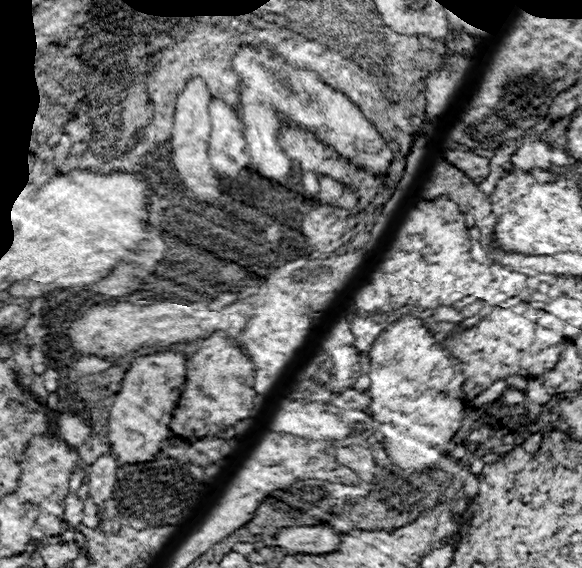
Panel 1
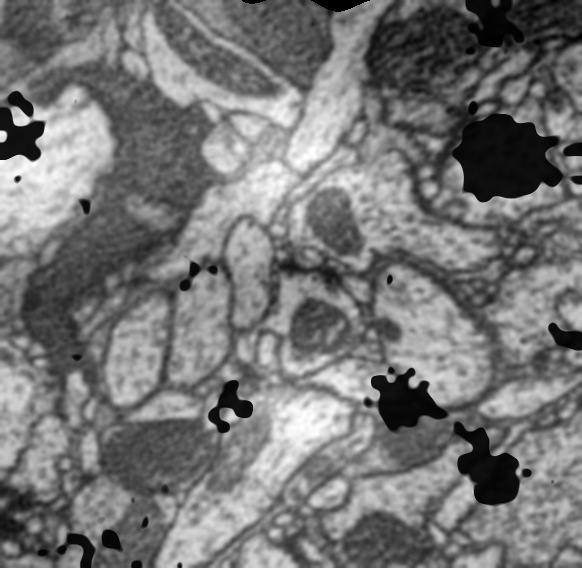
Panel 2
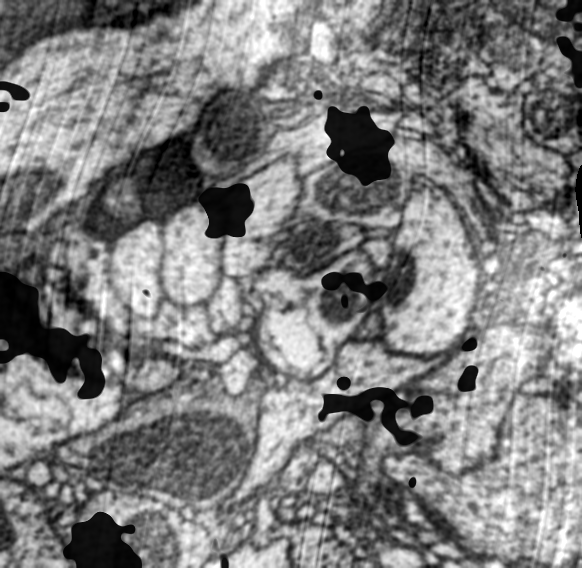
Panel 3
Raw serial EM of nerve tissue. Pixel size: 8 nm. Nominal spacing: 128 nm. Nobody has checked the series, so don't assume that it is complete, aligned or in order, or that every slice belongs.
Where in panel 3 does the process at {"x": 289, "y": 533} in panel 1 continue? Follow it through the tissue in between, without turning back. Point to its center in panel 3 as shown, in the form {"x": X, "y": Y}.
{"x": 323, "y": 479}

